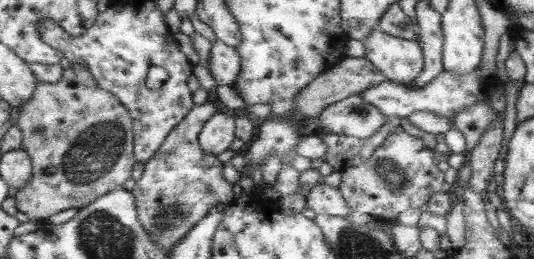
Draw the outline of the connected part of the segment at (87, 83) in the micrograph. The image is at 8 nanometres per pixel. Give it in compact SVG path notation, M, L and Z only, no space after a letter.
M72 64L66 70L66 74L61 82L55 84L51 83L39 83L37 90L31 100L27 102L27 106L23 106L19 112L19 127L23 130L25 141L23 148L31 154L31 158L34 160L34 172L33 178L29 181L29 184L23 189L18 189L16 196L18 210L24 213L28 213L31 220L37 220L41 225L47 221L50 216L57 214L57 212L63 212L63 210L69 210L69 208L77 208L79 210L83 207L91 205L91 203L98 200L105 194L109 194L112 190L118 189L123 186L125 182L129 182L131 178L134 178L134 169L139 164L138 156L135 154L136 151L136 124L134 123L134 116L131 111L113 92L109 90L103 90L99 86L98 80L93 74L81 64Z

